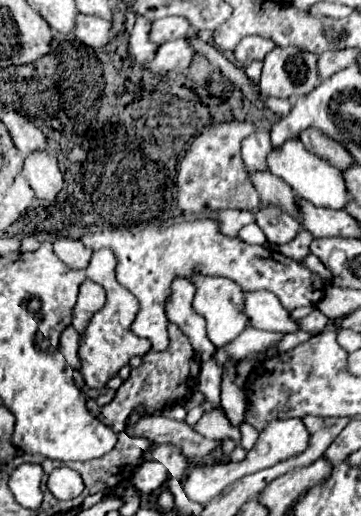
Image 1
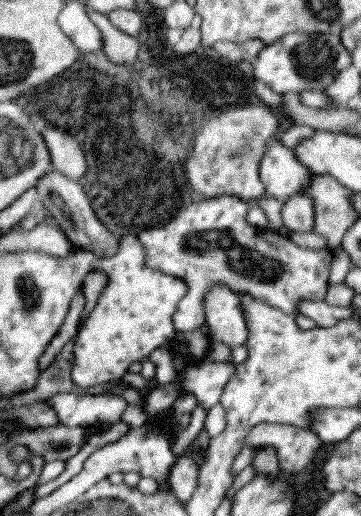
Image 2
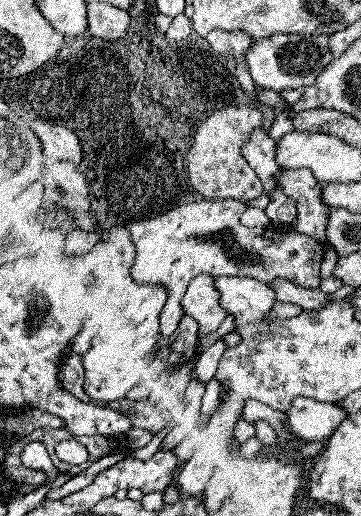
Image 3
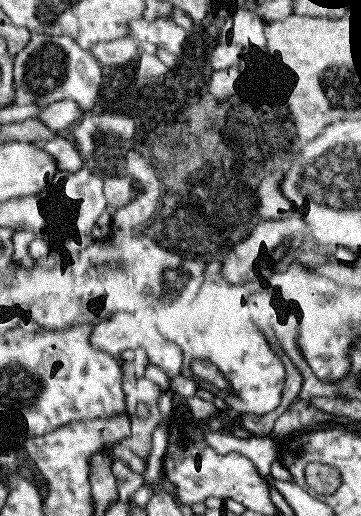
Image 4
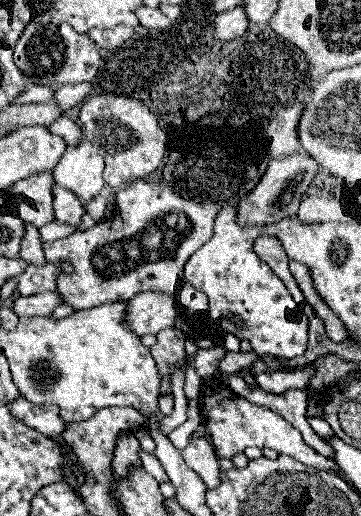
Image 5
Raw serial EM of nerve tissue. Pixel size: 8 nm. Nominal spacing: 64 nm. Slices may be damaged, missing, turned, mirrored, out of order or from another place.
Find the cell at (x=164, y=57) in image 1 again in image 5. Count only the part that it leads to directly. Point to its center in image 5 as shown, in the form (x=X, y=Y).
(x=151, y=18)

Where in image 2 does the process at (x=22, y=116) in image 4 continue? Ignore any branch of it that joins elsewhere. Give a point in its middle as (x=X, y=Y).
(x=319, y=101)

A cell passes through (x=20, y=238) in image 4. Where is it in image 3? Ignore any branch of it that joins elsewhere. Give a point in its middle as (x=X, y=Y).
(x=329, y=261)

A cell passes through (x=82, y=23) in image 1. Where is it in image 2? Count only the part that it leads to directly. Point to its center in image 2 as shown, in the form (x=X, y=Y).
(x=122, y=49)

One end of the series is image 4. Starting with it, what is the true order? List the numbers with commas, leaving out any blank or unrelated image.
4, 5, 2, 3, 1

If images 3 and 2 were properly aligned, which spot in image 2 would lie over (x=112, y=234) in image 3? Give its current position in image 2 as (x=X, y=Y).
(x=110, y=238)

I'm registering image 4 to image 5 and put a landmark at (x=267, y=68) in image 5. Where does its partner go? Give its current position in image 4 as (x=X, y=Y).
(x=269, y=123)

